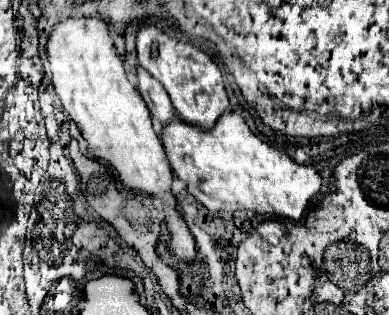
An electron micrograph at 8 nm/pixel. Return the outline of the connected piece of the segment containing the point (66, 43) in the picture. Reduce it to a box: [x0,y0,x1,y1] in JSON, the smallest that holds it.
[45,16,197,260]

